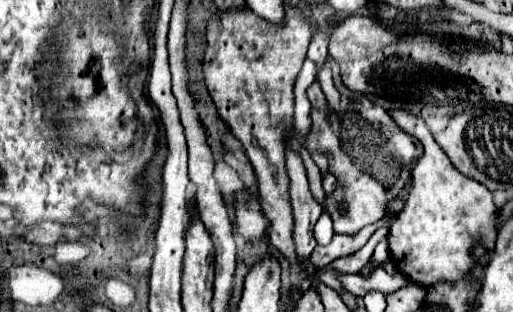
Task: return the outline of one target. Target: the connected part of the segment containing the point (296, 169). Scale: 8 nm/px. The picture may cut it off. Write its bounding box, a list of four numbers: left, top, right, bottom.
[286,152,322,258]

